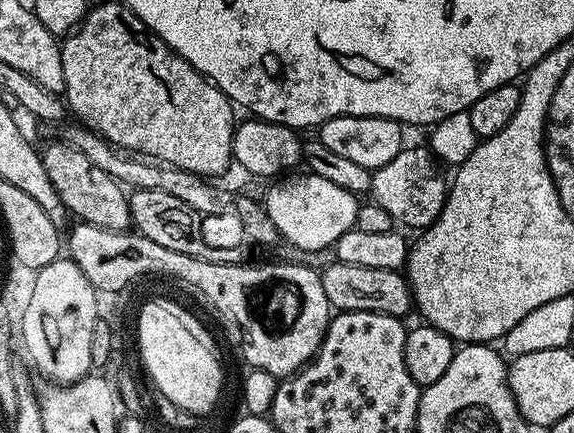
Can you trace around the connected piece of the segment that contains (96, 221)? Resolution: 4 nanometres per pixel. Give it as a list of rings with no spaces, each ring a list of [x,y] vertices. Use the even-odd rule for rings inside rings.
[[[56,143],[43,149],[41,159],[47,169],[47,179],[55,183],[59,199],[63,199],[66,209],[78,222],[95,227],[110,229],[116,233],[126,232],[130,228],[129,199],[121,182],[116,181],[107,171],[99,171],[83,151],[64,143]]]

